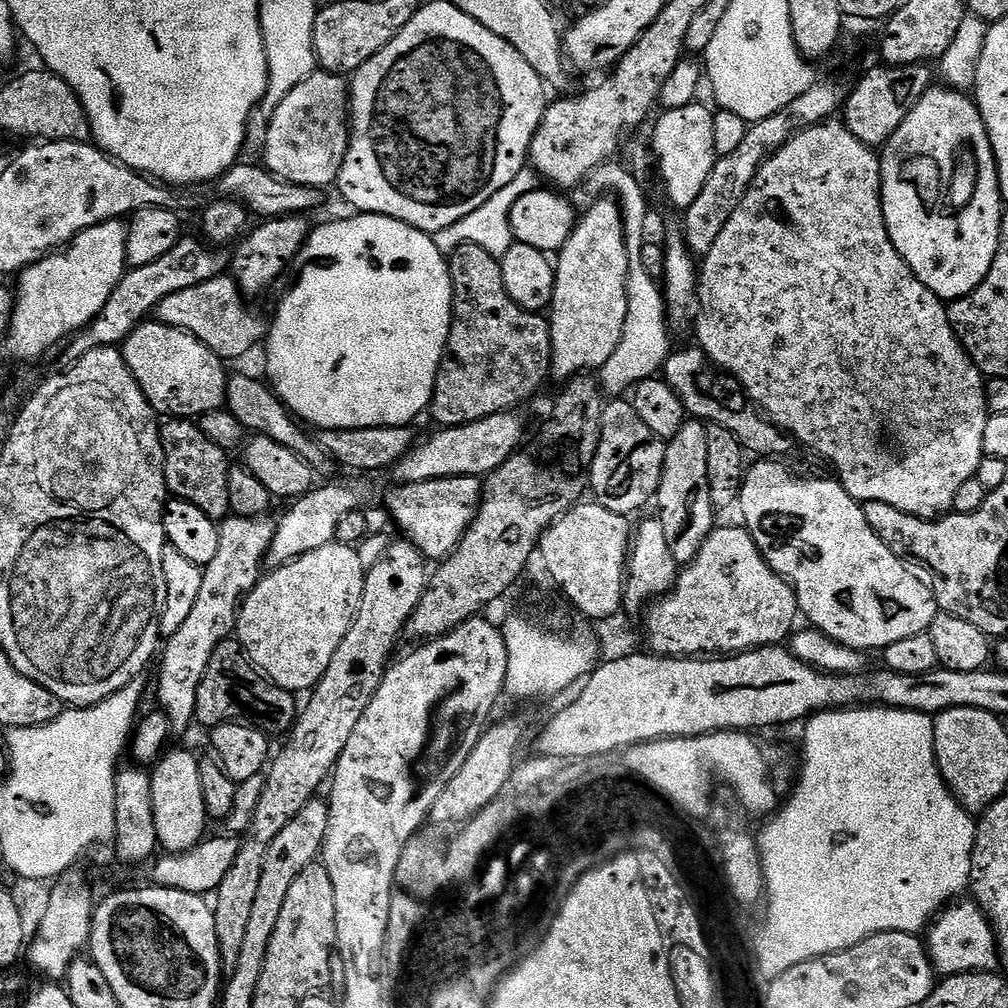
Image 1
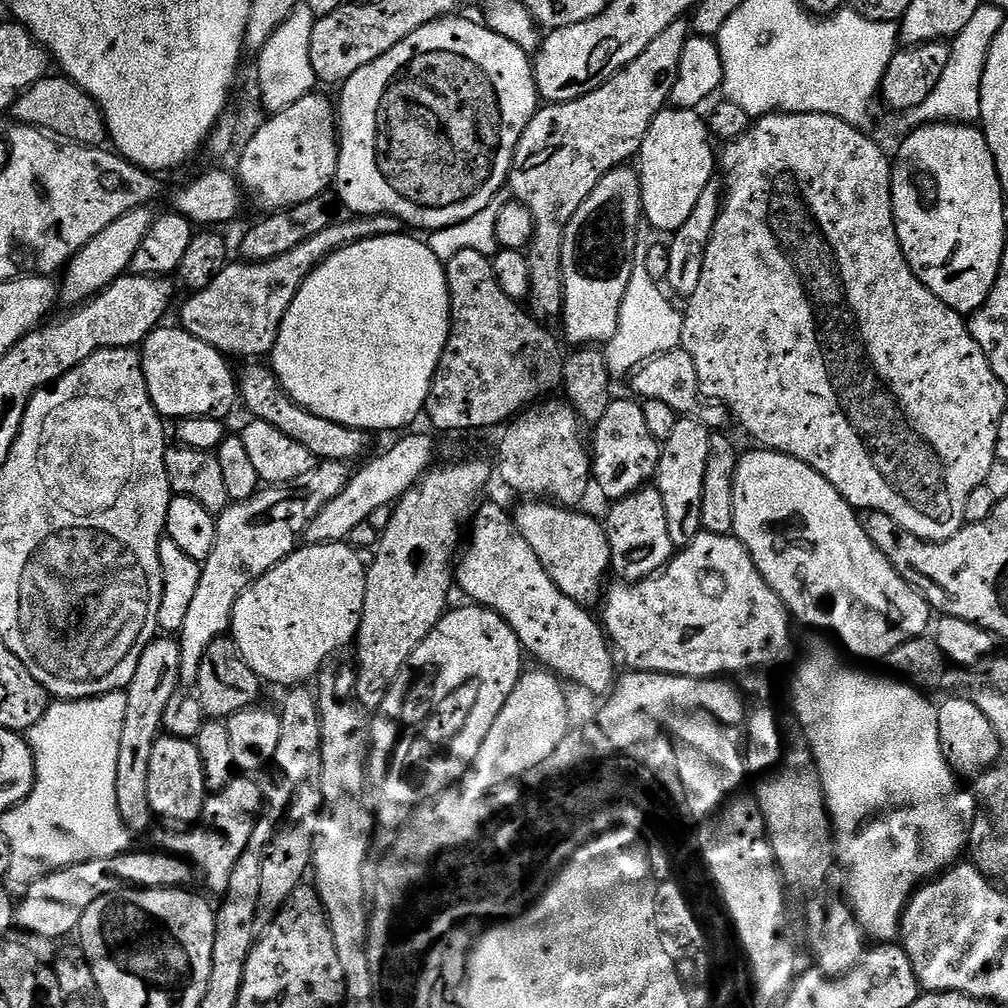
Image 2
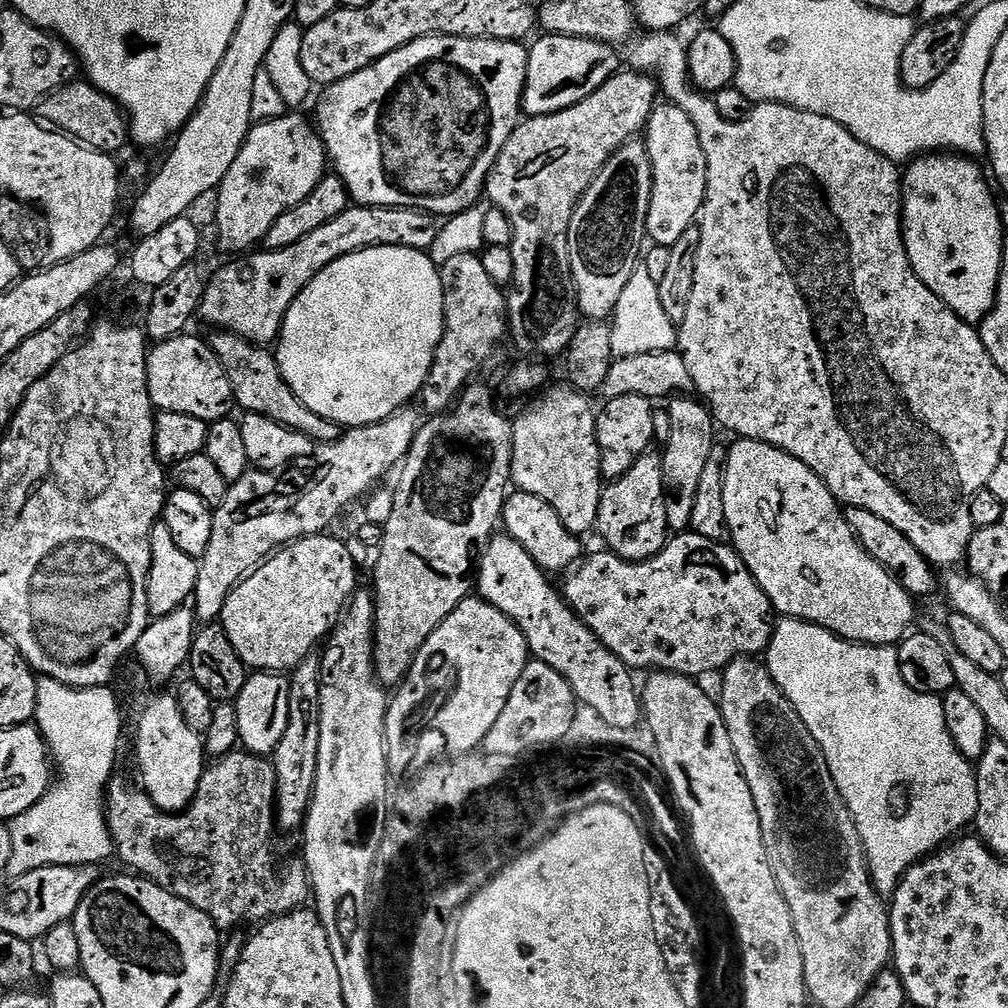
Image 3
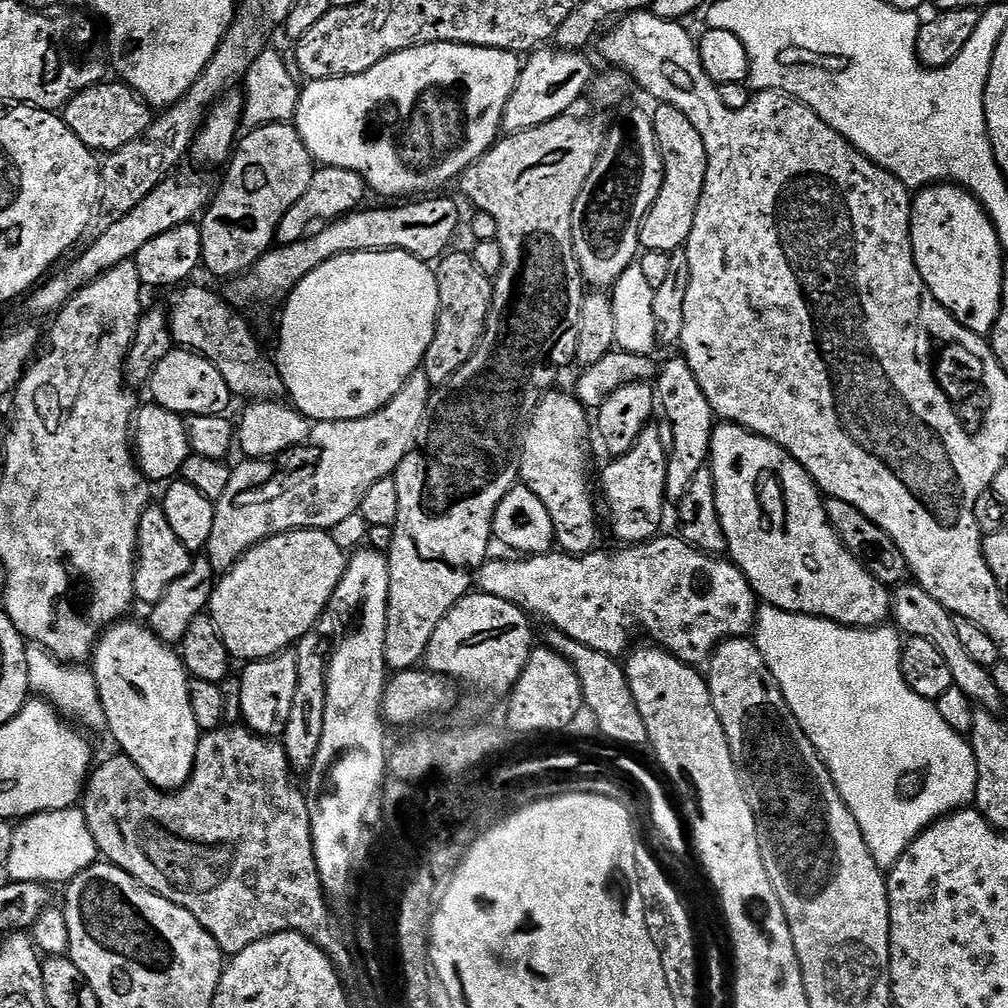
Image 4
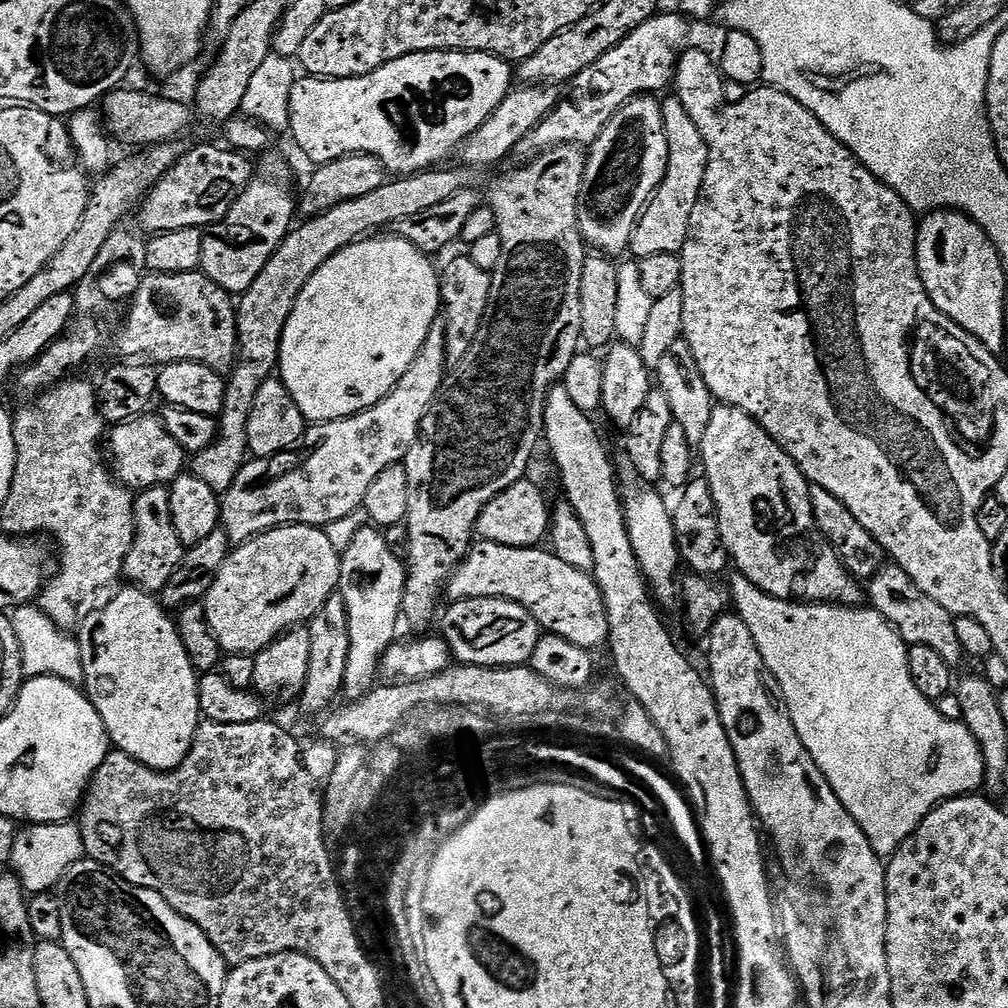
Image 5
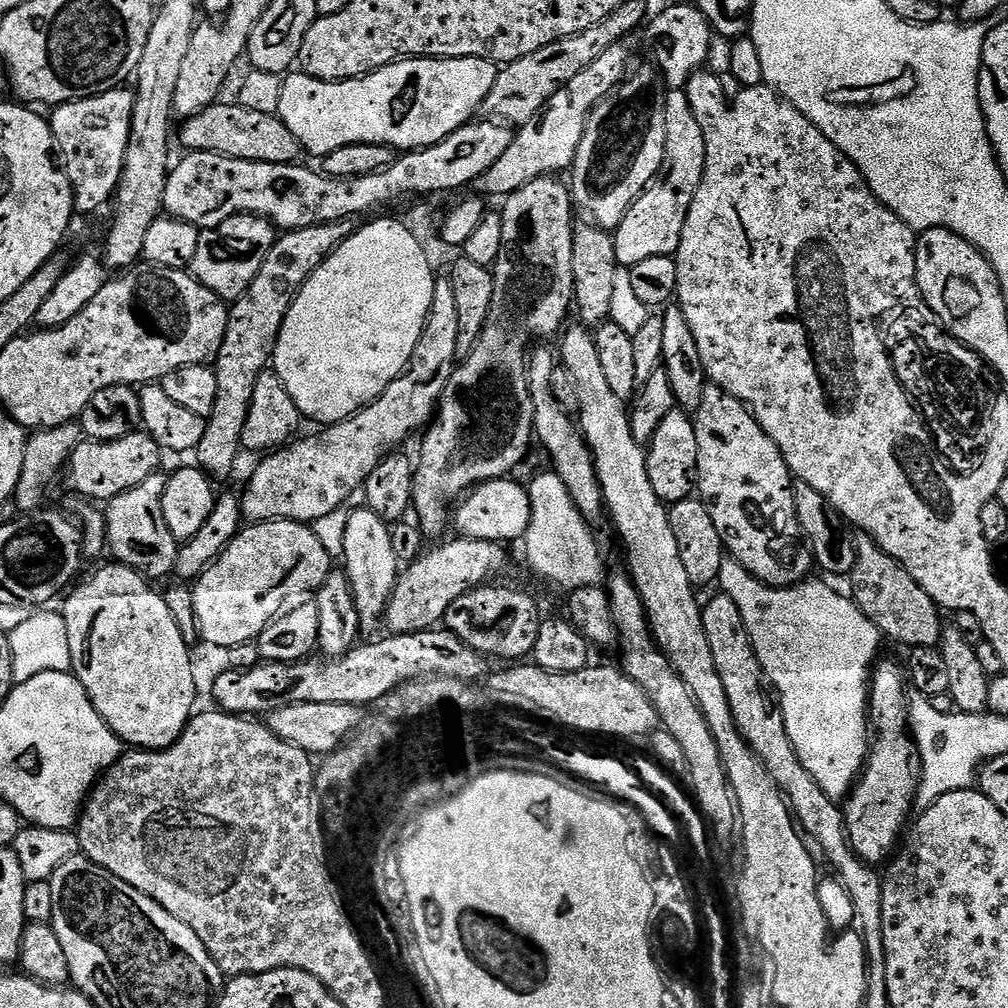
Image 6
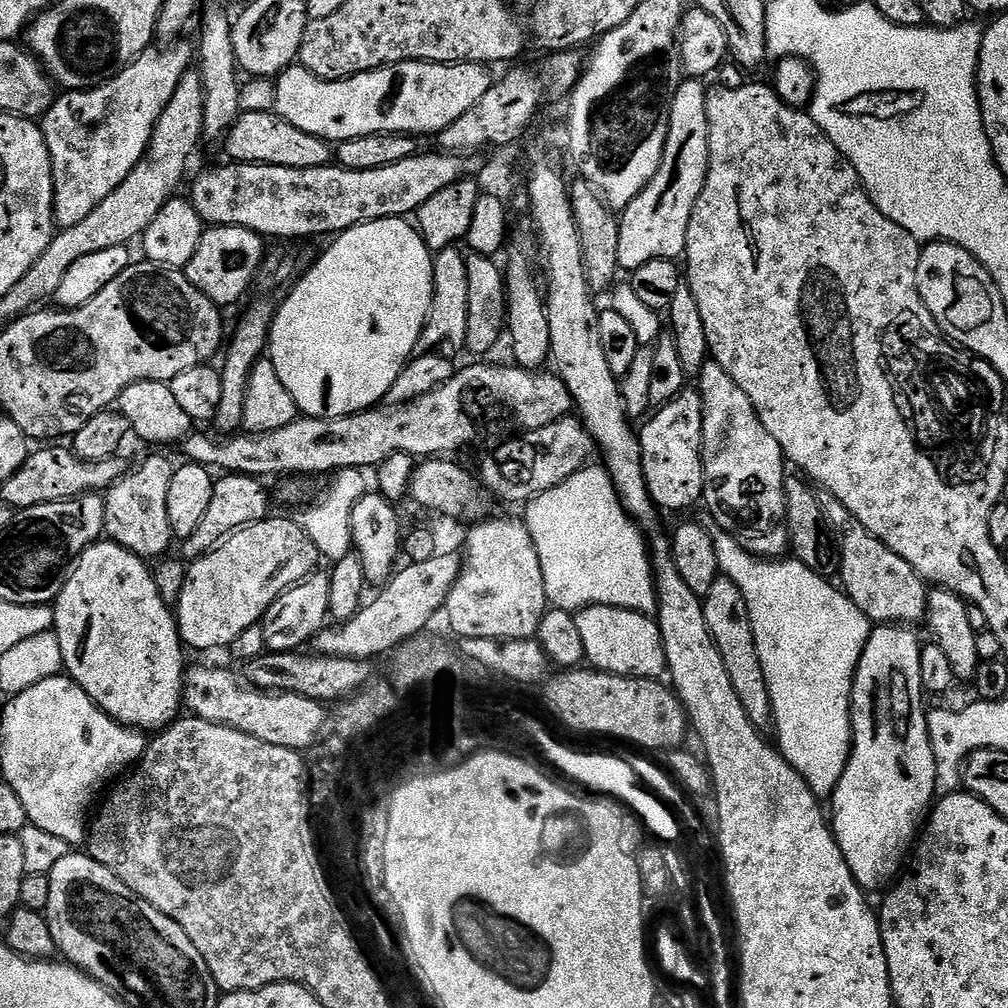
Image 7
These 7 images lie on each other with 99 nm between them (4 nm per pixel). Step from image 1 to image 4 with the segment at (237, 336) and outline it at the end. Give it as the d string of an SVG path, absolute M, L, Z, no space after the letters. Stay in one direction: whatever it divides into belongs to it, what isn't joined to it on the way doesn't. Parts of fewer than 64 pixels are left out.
M444 194L435 198L418 198L413 202L402 202L398 208L368 208L361 207L359 210L351 212L349 216L341 216L338 220L333 220L324 225L319 231L307 236L304 240L299 240L293 244L273 247L265 252L262 259L246 272L240 273L231 281L232 284L226 291L226 296L233 305L240 304L272 304L275 300L279 302L287 301L288 296L322 262L330 262L330 258L338 258L342 254L351 252L408 252L414 258L425 262L436 262L441 259L453 247L452 239L456 236L456 231L460 228L460 208L452 200L447 200Z

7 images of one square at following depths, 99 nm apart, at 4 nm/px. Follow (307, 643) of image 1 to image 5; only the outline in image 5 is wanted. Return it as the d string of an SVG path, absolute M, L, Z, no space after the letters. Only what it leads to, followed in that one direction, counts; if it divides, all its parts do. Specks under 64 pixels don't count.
M285 524L282 528L271 528L269 532L263 532L261 536L247 540L244 544L237 544L229 551L227 558L222 562L222 566L214 578L214 582L210 586L210 590L202 601L210 630L225 653L237 652L240 656L249 655L248 657L251 657L264 648L268 648L278 637L284 635L285 632L297 626L307 625L312 616L318 614L318 610L322 610L324 603L334 595L340 586L341 553L338 551L338 544L336 548L335 542L326 533L327 531L324 528L312 528L309 524Z

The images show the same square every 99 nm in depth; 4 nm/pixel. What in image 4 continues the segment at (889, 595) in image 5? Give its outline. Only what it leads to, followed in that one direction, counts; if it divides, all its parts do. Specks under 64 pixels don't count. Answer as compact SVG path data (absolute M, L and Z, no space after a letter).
M904 582L892 592L892 614L891 623L905 637L926 638L926 642L934 642L938 646L942 658L950 666L953 685L966 694L966 698L972 701L977 709L999 713L1002 700L998 694L998 686L994 686L994 678L989 669L978 666L974 658L970 658L970 653L962 647L962 642L958 638L958 633L954 630L954 616L942 606L942 602L937 602L922 590L915 582Z

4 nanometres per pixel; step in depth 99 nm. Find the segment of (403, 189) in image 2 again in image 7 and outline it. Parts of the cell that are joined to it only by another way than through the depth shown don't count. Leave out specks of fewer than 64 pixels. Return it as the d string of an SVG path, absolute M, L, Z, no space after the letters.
M404 60L401 64L389 64L374 68L370 72L359 72L347 80L320 80L314 73L302 67L284 69L275 77L275 113L286 122L306 130L329 142L339 142L350 138L362 138L379 132L402 132L417 138L439 134L450 122L458 122L466 110L470 110L486 94L494 82L488 77L489 69L483 64L425 64L423 60Z

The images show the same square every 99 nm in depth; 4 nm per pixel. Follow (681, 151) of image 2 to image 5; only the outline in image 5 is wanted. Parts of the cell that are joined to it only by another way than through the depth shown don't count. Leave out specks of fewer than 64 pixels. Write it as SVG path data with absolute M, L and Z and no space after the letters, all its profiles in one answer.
M674 94L662 103L662 122L666 126L666 142L668 143L668 165L662 182L657 186L639 222L634 226L634 234L628 247L633 257L645 260L650 254L679 254L690 230L690 214L694 214L694 202L698 202L698 194L702 190L702 182L706 178L708 165L708 147L690 114L686 114L686 106Z

